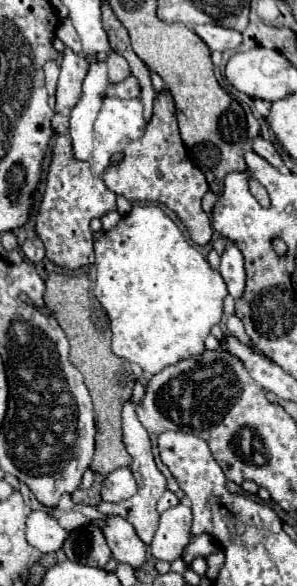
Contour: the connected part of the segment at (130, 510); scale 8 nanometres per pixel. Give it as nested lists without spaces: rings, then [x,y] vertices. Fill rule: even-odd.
[[[126,402],[124,408],[122,408],[122,442],[128,450],[128,454],[132,456],[132,464],[130,464],[130,472],[134,474],[134,480],[138,484],[138,492],[134,496],[130,496],[128,500],[124,502],[118,502],[118,504],[110,504],[110,502],[100,502],[96,506],[98,512],[102,514],[118,514],[122,516],[124,520],[128,520],[134,530],[138,532],[138,538],[144,542],[144,544],[150,544],[152,542],[152,536],[156,532],[156,526],[158,526],[158,512],[156,512],[156,502],[162,498],[162,494],[166,492],[166,478],[158,472],[156,464],[154,464],[154,456],[152,456],[152,444],[150,444],[150,438],[148,438],[148,432],[146,428],[140,424],[138,416],[136,416],[136,404],[134,402]]]

